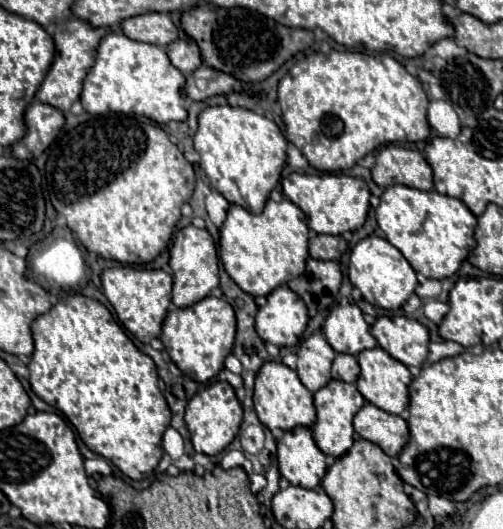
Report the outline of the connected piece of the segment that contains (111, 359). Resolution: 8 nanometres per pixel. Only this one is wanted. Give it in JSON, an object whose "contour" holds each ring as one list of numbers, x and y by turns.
{"contour":[[81,294,71,296,65,304,57,304,51,312,39,316,31,324,31,332,35,342,35,350,27,364,31,390,43,402,67,416,91,452,111,460,113,466,131,480,147,478,163,456,161,436,171,422,171,412,159,390,159,376,153,360,137,350,101,302]]}

